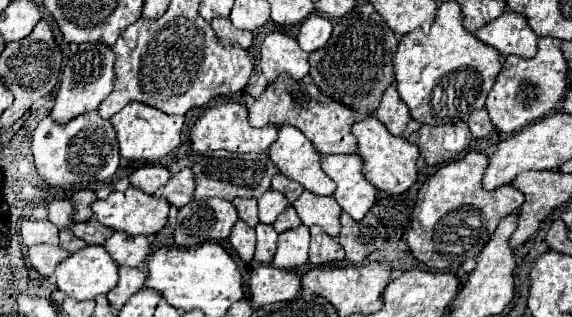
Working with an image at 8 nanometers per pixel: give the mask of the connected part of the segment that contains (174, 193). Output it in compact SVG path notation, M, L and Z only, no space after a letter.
M184 168L176 174L172 174L172 178L168 180L166 186L158 188L154 192L156 198L166 198L168 204L182 208L192 200L192 190L194 190L194 176L190 172L190 168Z

